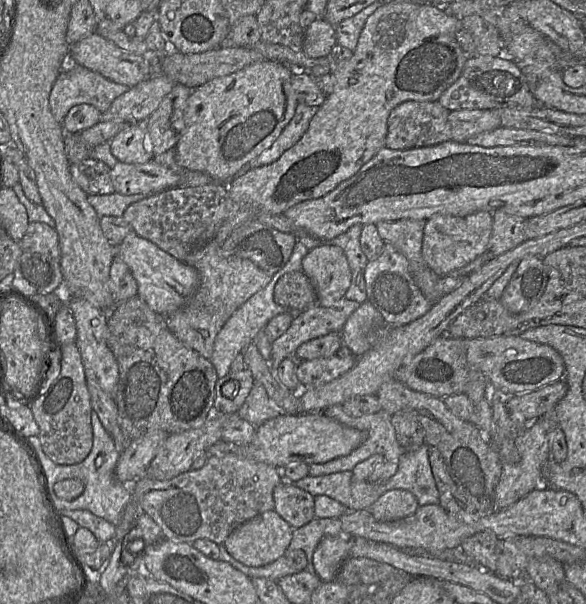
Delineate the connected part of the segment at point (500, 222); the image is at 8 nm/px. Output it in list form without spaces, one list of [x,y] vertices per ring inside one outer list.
[[[496,210],[492,213],[492,234],[488,251],[494,256],[500,256],[516,248],[524,239],[526,219]]]

